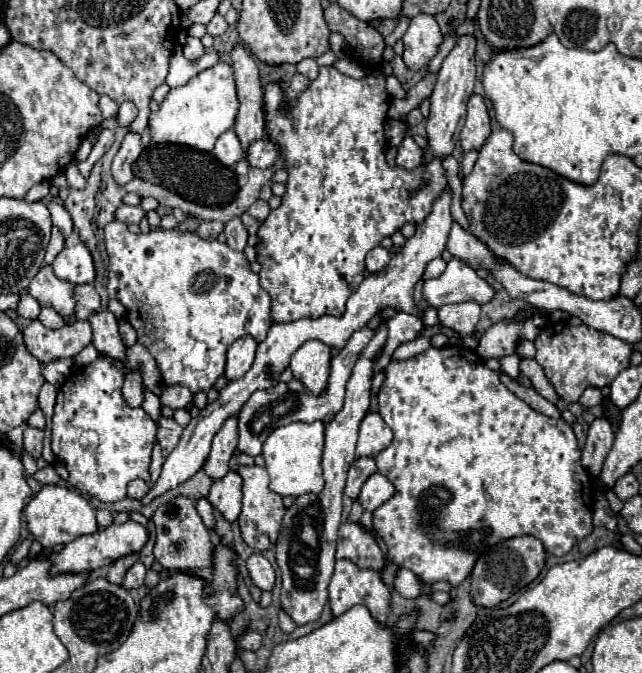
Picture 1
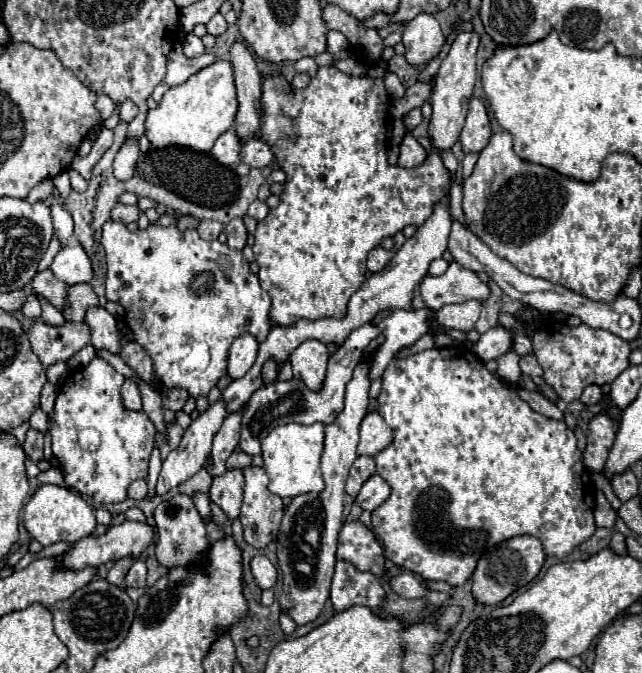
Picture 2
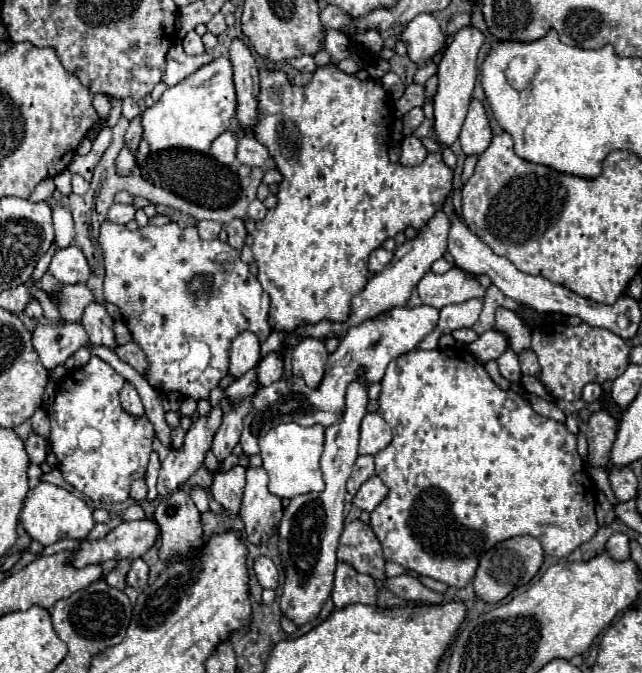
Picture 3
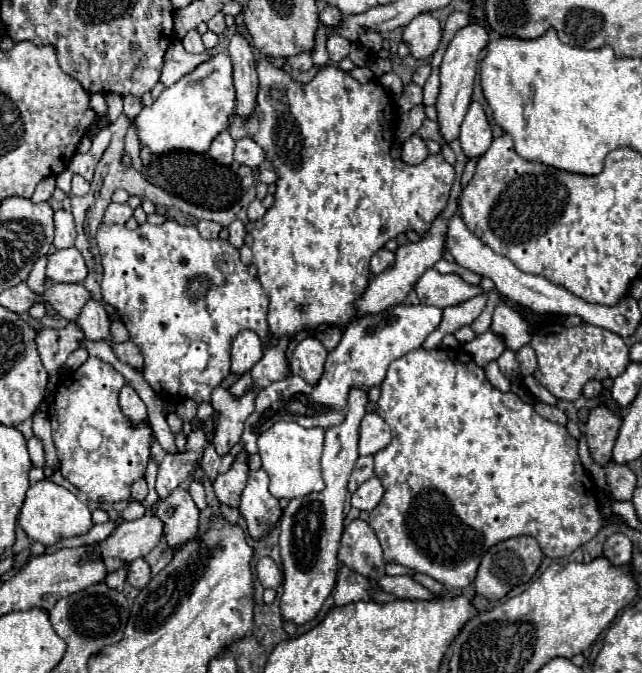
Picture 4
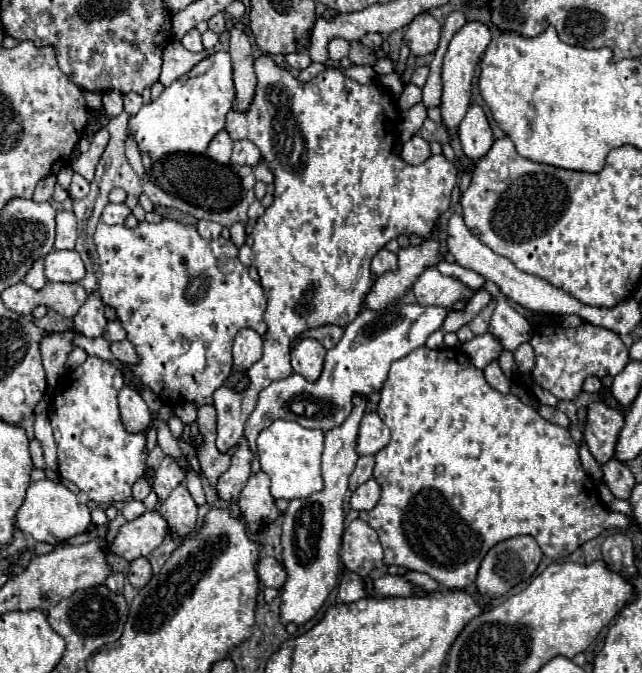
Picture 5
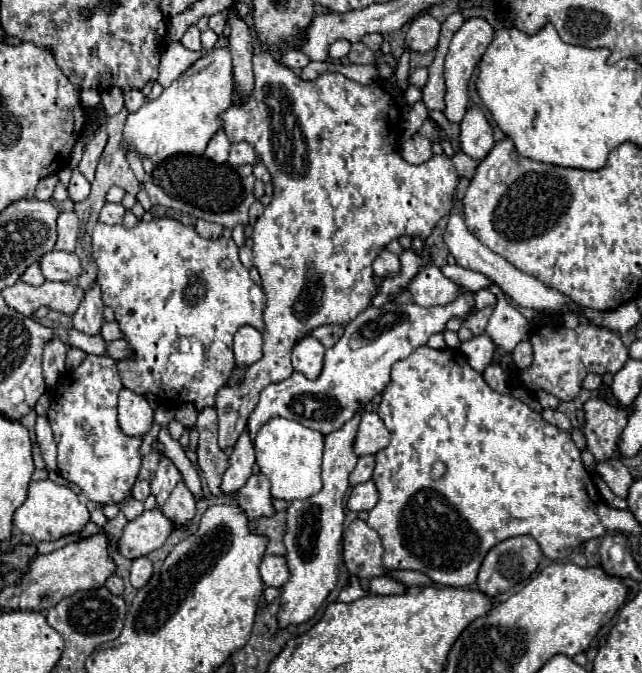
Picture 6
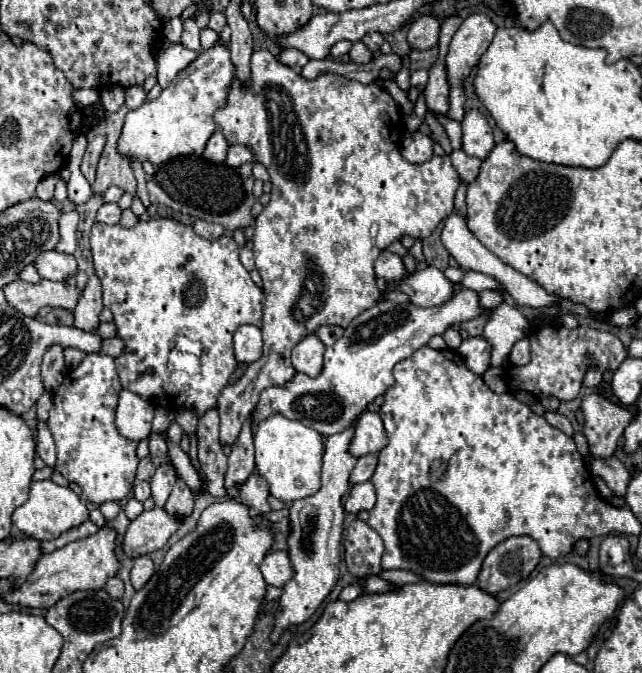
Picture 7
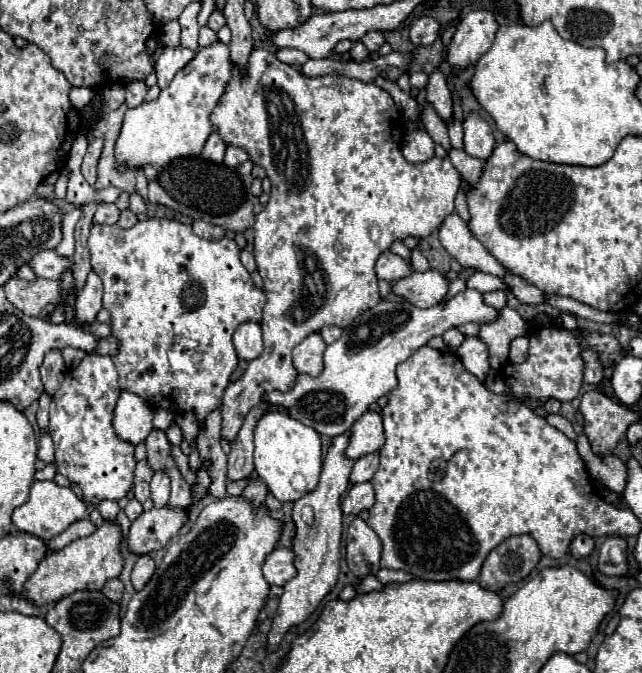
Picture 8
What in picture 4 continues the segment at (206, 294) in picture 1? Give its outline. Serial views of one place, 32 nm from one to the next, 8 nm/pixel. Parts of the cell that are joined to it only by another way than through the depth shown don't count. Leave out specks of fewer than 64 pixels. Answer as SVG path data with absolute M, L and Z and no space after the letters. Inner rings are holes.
M172 220L152 226L142 224L136 230L128 230L120 224L100 224L96 244L102 254L104 278L102 298L106 304L118 308L124 326L130 332L130 340L144 354L142 374L156 394L166 392L176 398L192 398L194 402L210 402L210 392L230 372L230 344L242 330L252 330L260 338L270 336L266 322L268 296L260 282L248 274L248 266L240 262L240 252L228 244L228 240L204 240L196 226L180 226ZM188 340L200 340L208 346L208 362L194 372L182 372L178 360L188 354Z

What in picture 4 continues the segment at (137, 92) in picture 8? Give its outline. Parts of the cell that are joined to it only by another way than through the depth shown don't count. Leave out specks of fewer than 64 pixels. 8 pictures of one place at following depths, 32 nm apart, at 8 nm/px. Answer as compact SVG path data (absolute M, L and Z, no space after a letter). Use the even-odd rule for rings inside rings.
M124 96L124 114L134 120L138 114L140 114L142 106L140 106L140 100L134 98L134 96Z

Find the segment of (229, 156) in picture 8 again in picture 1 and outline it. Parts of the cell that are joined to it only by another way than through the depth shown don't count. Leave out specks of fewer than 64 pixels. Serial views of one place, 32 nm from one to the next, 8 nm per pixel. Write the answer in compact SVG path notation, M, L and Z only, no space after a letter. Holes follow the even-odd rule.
M258 140L258 142L252 142L250 148L248 148L248 156L246 156L246 162L254 168L272 168L278 160L278 148L272 140Z

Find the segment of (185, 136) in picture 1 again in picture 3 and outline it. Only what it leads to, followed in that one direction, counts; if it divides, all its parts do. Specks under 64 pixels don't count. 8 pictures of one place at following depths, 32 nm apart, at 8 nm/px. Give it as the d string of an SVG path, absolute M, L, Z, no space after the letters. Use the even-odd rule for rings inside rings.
M216 58L214 62L184 78L180 84L168 88L152 108L142 112L142 138L148 140L152 152L166 148L190 148L196 152L208 152L216 136L232 128L236 104L232 64L228 58Z

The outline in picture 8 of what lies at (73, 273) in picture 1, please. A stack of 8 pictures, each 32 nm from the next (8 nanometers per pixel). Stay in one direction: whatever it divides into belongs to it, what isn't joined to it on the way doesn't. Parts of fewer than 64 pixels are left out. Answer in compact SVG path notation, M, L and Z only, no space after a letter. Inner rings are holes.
M42 250L32 258L30 266L34 268L34 272L40 278L60 280L66 270L74 268L74 260L66 258L66 256L58 256L54 250Z

